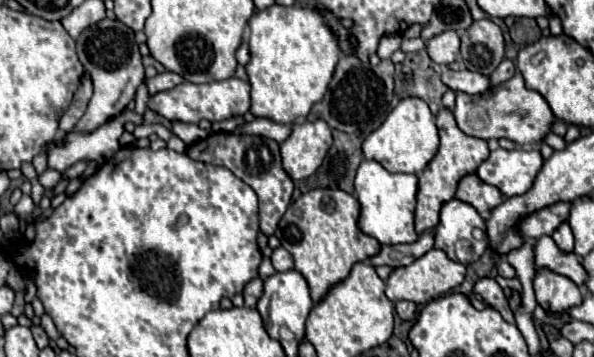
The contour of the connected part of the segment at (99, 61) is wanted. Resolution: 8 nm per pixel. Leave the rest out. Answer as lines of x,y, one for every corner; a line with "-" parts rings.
104,18
100,24
90,26
86,32
78,36
76,48
80,62
92,74
94,96
90,98
86,114
82,116
82,120
78,120
72,132
90,134
110,118
118,116
128,106
128,102
134,98
136,88
144,80
144,66
142,66
142,56
138,52
138,42
134,40
134,32
126,28
126,24
122,24
120,20

